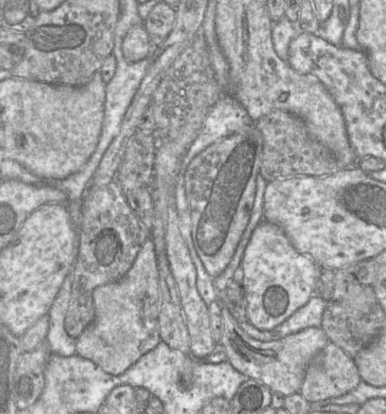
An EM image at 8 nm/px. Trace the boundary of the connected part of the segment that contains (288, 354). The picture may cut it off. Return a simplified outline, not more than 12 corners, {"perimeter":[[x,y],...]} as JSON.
{"perimeter":[[222,305],[220,343],[248,378],[284,397],[330,342],[309,327],[255,340]]}

